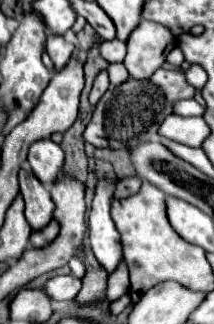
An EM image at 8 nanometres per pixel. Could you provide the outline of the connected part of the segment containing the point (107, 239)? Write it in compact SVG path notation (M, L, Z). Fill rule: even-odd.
M100 181L96 187L96 197L90 211L90 247L98 263L112 273L118 269L122 257L122 243L116 225L110 219L110 181Z

